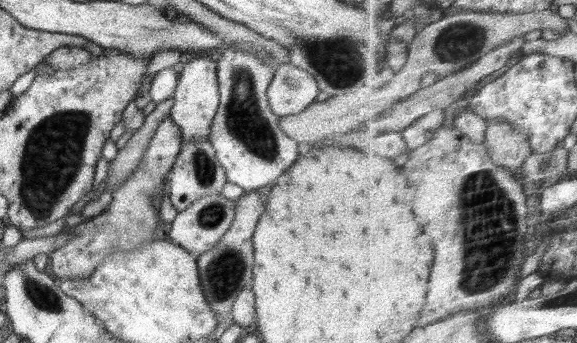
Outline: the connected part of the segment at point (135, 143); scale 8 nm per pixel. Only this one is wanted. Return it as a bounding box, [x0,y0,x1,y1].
[102,97,173,190]

